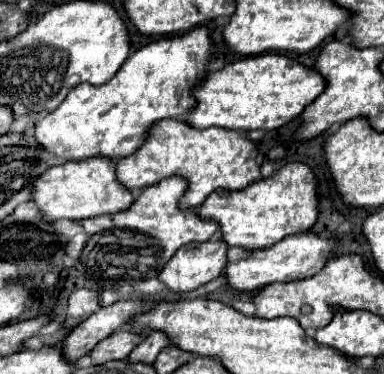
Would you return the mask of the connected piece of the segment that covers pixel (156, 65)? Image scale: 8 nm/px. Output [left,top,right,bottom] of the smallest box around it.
[34,28,212,162]

